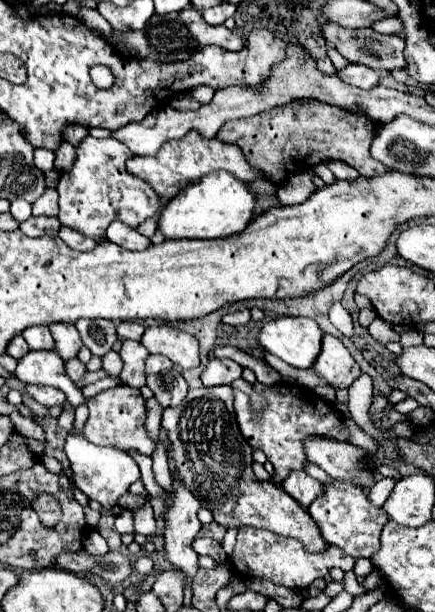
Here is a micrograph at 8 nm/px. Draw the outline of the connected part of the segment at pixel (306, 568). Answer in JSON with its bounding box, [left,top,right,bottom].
[229,527,355,591]

